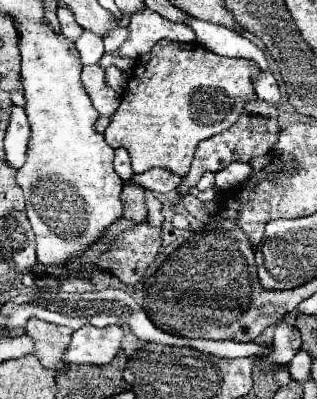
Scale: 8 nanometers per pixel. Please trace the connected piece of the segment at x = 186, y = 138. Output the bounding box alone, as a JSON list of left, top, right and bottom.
[107,40,259,176]

